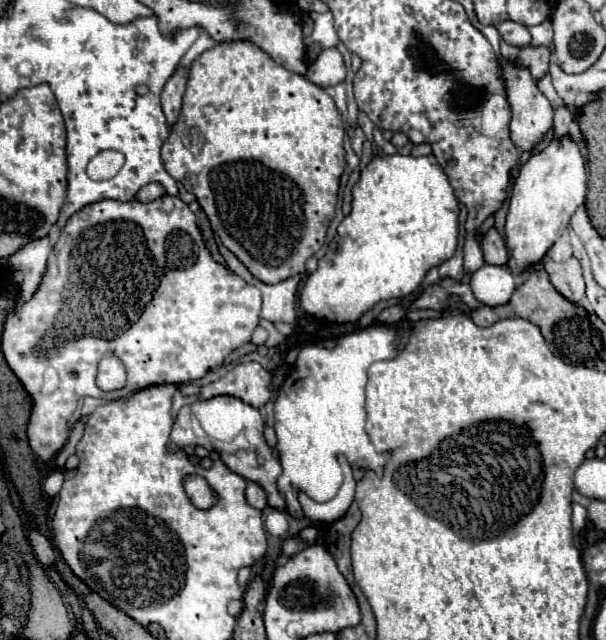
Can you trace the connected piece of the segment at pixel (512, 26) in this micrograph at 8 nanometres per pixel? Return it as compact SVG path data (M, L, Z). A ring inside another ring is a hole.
M503 21L497 25L497 31L501 35L501 39L513 47L527 47L531 43L531 35L529 29L521 23L515 21Z

